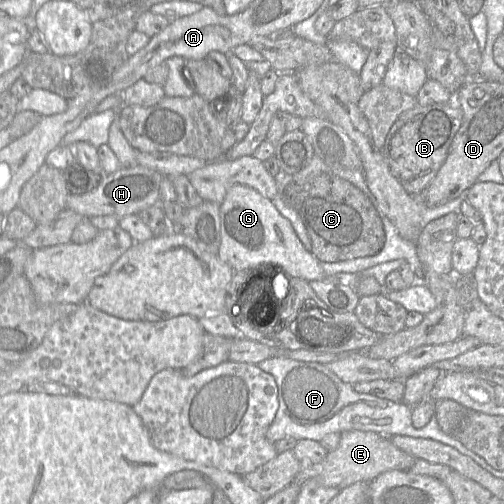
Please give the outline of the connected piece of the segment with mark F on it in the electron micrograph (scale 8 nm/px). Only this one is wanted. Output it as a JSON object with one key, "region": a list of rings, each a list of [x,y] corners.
{"region":[[[272,357],[256,365],[271,374],[278,387],[279,407],[266,433],[267,439],[272,443],[285,437],[320,442],[324,436],[330,433],[341,434],[345,431],[359,430],[375,432],[386,437],[403,435],[431,439],[469,456],[483,469],[489,465],[452,435],[444,433],[435,416],[424,427],[416,429],[412,425],[411,407],[403,402],[393,402],[374,395],[358,393],[352,384],[343,382],[325,364],[297,361],[286,357]]]}

